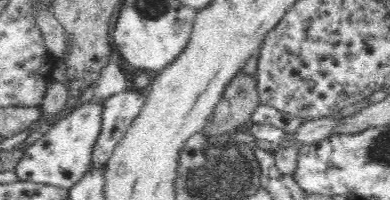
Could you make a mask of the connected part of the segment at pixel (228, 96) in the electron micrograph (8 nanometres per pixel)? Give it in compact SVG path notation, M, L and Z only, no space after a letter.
M242 72L234 77L216 105L203 134L219 139L226 133L237 132L238 128L251 120L254 111L261 105L257 83L256 76L246 76Z

